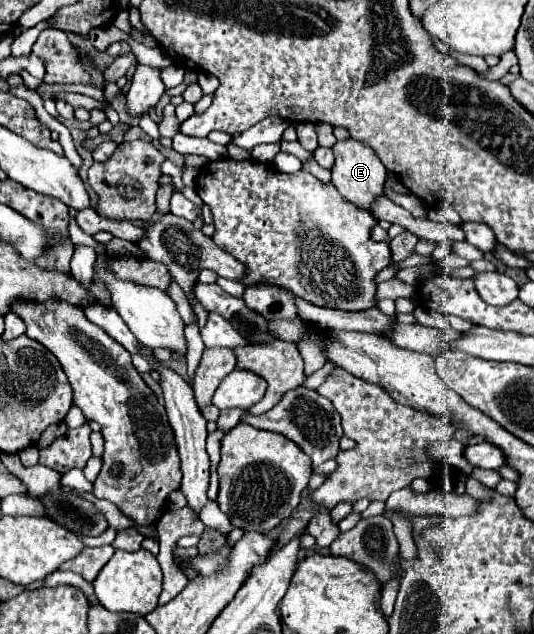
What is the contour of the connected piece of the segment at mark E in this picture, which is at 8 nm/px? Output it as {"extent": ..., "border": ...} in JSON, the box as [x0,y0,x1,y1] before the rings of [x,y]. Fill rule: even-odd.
{"extent":[332,138,386,212],"border":[[[348,138],[344,142],[336,142],[332,152],[336,156],[336,164],[332,168],[332,184],[342,194],[342,198],[346,198],[346,202],[356,204],[358,208],[370,212],[374,198],[380,198],[384,194],[384,182],[386,182],[384,164],[378,160],[378,156],[374,154],[372,148],[364,146],[362,142],[356,142],[352,138]]]}

